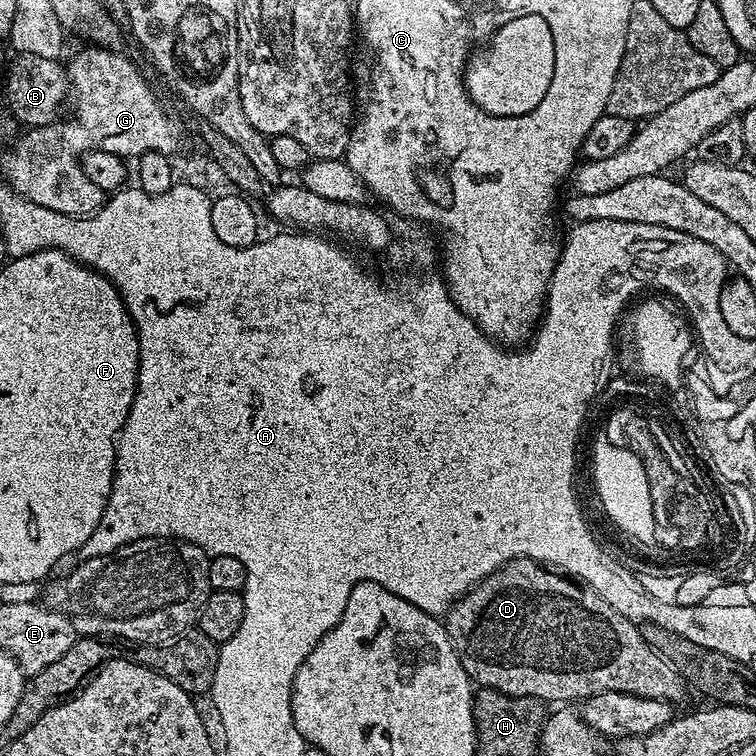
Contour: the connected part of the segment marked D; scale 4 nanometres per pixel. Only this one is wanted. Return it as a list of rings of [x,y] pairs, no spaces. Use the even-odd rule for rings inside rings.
[[[521,558],[512,560],[509,564],[503,564],[494,574],[487,576],[482,582],[475,584],[466,595],[461,596],[459,600],[453,603],[452,607],[446,613],[446,627],[448,637],[466,670],[466,674],[482,688],[493,688],[502,694],[511,696],[529,696],[541,702],[548,700],[560,700],[556,702],[583,702],[594,694],[603,692],[625,692],[634,694],[642,698],[658,698],[669,702],[677,702],[684,696],[686,685],[677,672],[660,657],[657,652],[642,638],[640,628],[633,621],[627,620],[610,602],[606,602],[592,588],[586,584],[577,582],[569,578],[559,570],[553,570],[545,565],[540,564],[537,560],[531,558]]]

